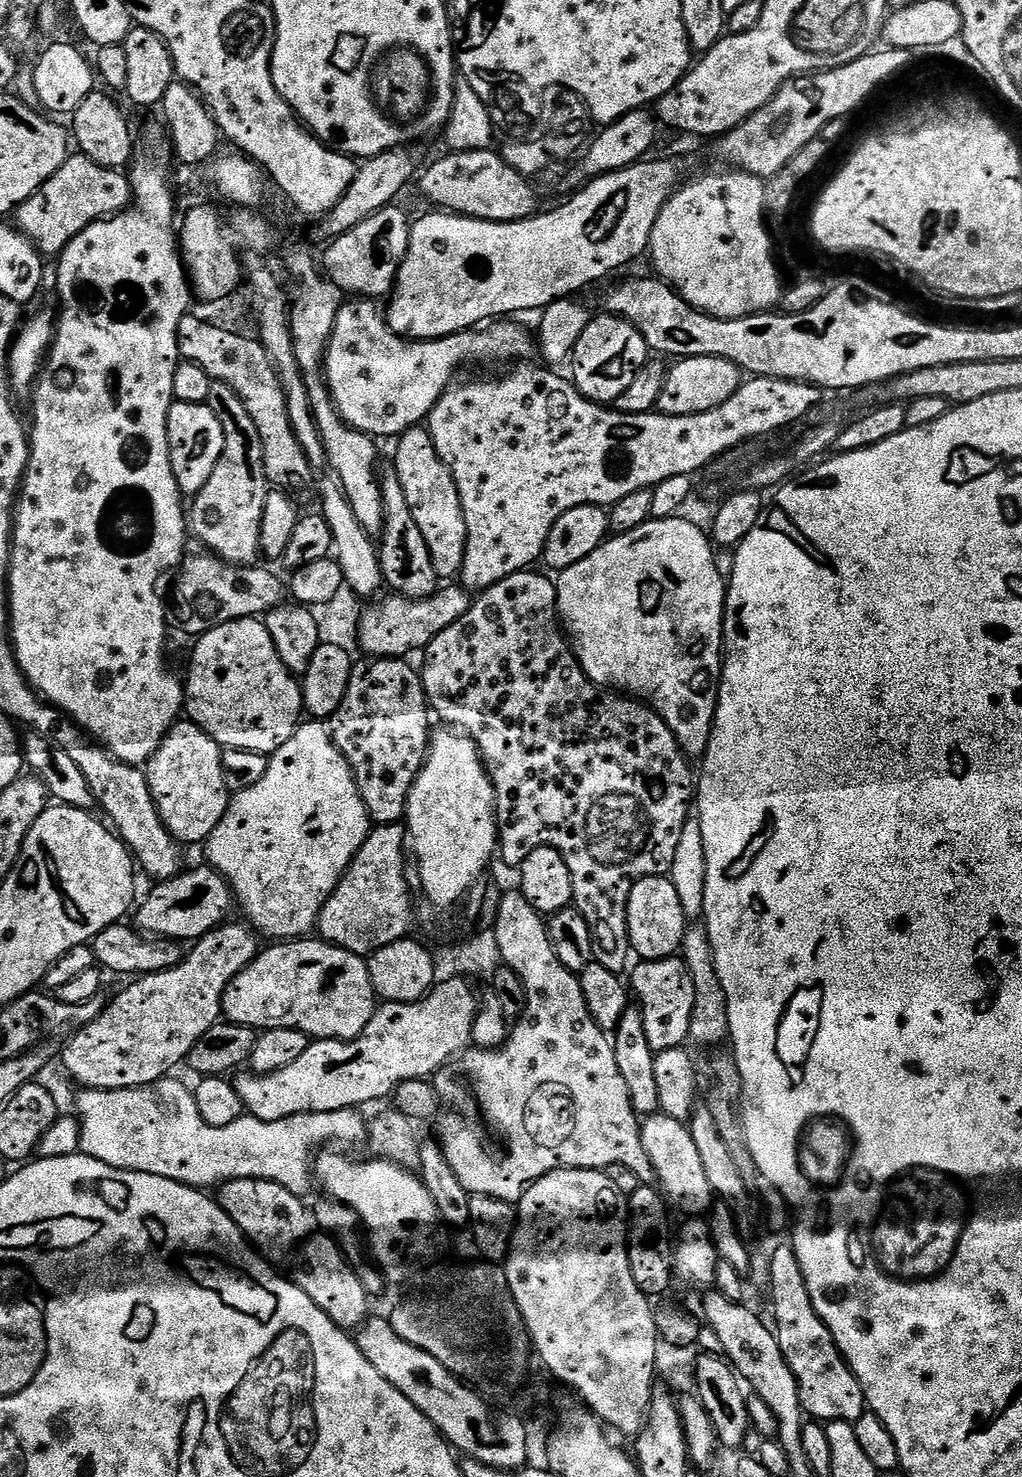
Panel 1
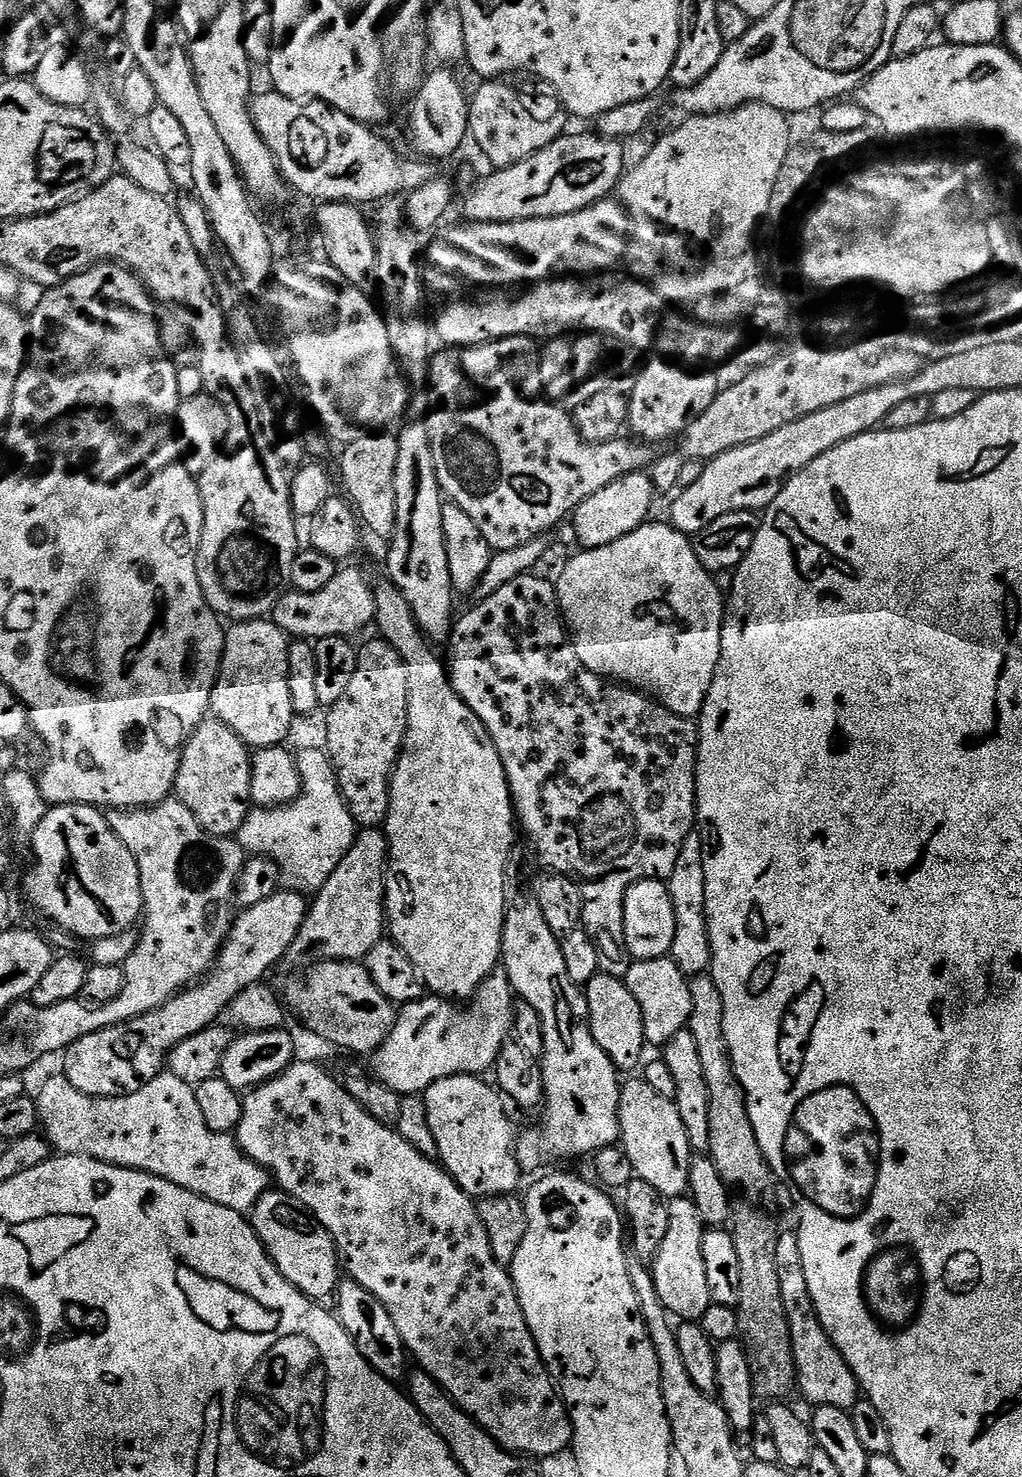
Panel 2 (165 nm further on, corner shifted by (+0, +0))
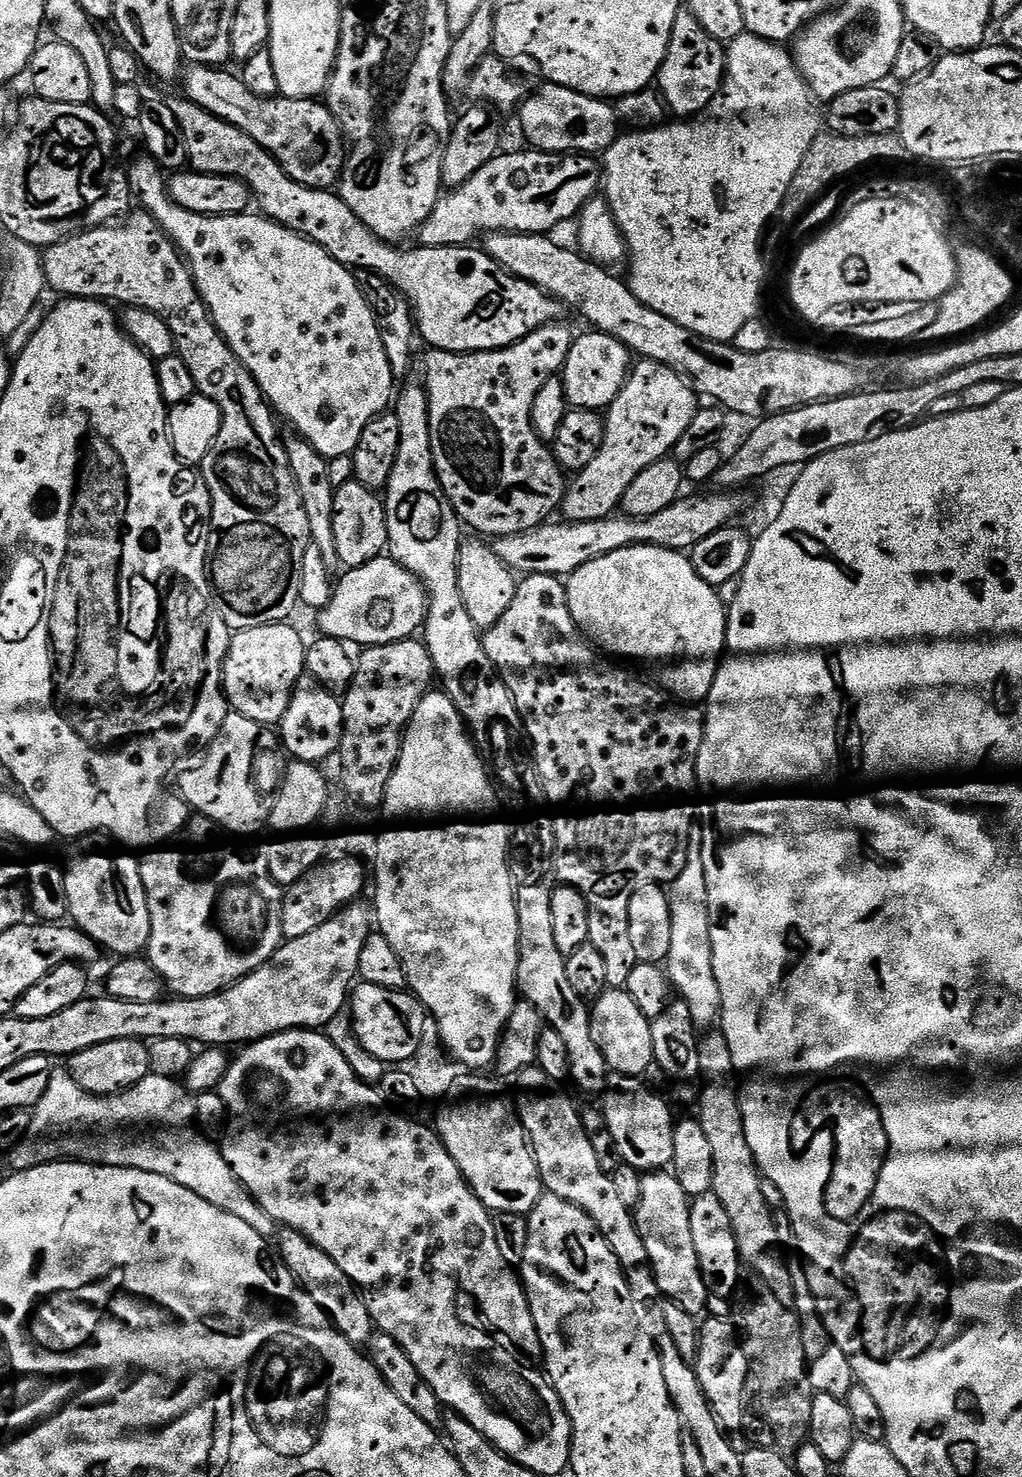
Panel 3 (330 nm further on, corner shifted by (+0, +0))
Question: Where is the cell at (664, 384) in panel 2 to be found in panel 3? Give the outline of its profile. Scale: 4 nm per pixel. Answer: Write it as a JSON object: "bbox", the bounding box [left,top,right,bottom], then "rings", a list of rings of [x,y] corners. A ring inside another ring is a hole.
{"bbox":[562,362,694,524],"rings":[[[640,362],[634,370],[629,371],[628,381],[622,386],[620,396],[614,398],[610,411],[604,416],[604,445],[598,450],[596,460],[590,462],[588,468],[583,468],[571,481],[570,490],[565,491],[562,505],[563,519],[577,524],[578,522],[594,522],[601,516],[613,515],[614,510],[621,507],[628,484],[634,482],[638,474],[652,461],[661,459],[670,446],[675,445],[676,437],[681,436],[686,426],[690,426],[694,415],[694,393],[687,387],[685,381],[679,379],[674,372],[669,372],[666,366],[651,362]]]}

